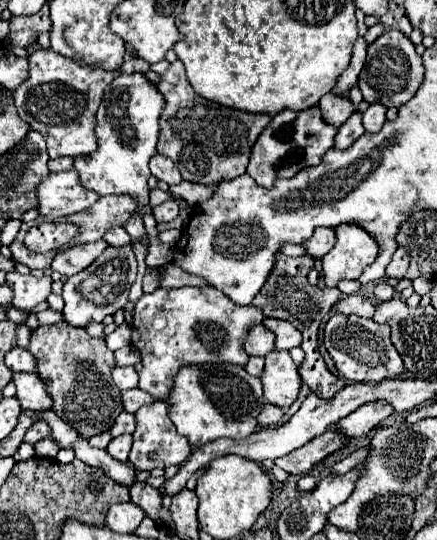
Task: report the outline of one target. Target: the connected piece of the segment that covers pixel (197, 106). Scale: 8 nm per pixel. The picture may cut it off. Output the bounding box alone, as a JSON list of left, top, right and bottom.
[157,61,271,185]

